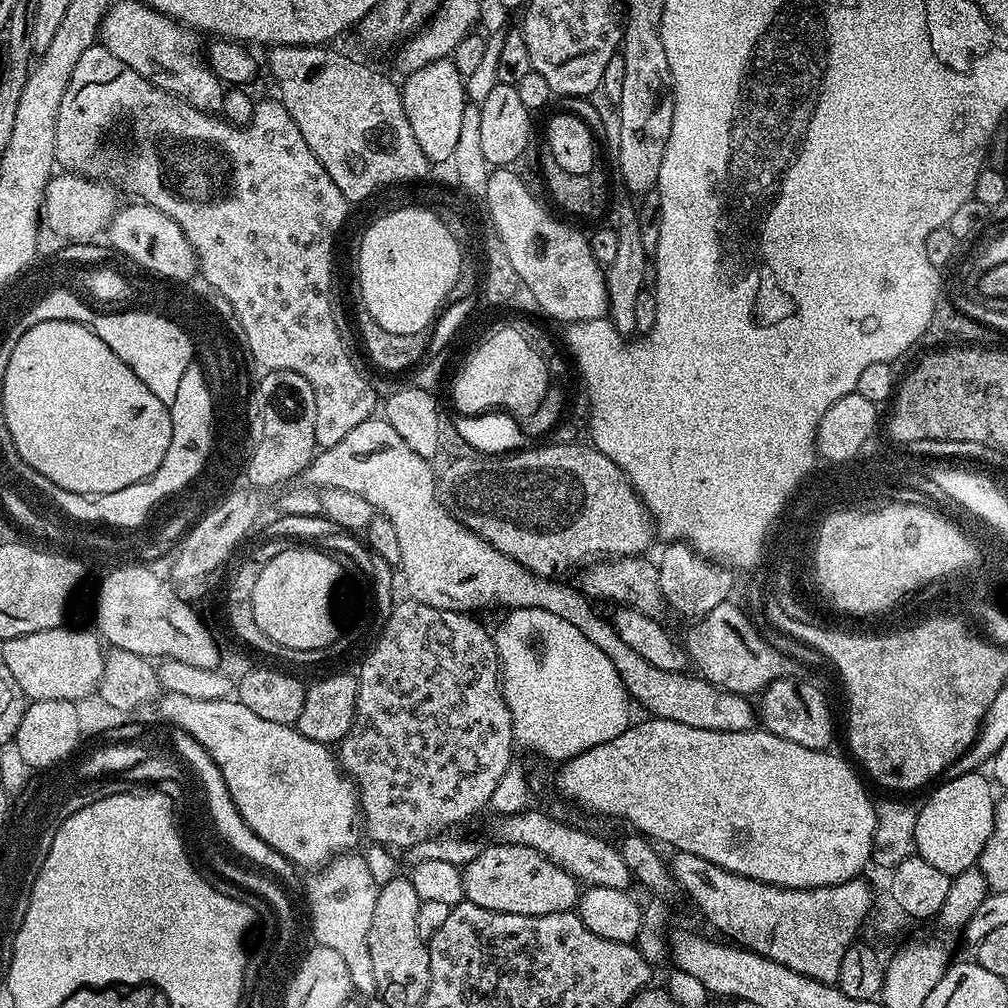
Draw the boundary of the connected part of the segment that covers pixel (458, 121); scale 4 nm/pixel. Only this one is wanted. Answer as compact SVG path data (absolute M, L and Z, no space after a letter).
M451 59L430 62L430 66L422 66L422 70L407 73L405 84L402 84L404 109L406 118L410 122L410 130L414 130L414 138L418 140L418 146L422 146L422 154L433 165L451 161L454 154L454 146L458 142L458 133L462 131L462 114L466 103L464 91L465 77L460 75L458 69L452 64Z

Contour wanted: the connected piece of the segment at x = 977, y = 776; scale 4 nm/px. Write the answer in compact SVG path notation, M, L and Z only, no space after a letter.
M980 770L937 783L931 789L933 792L928 801L918 808L917 825L914 826L915 855L950 877L962 874L967 868L977 867L986 838L990 838L994 830L997 797L992 796L992 788L993 781Z

